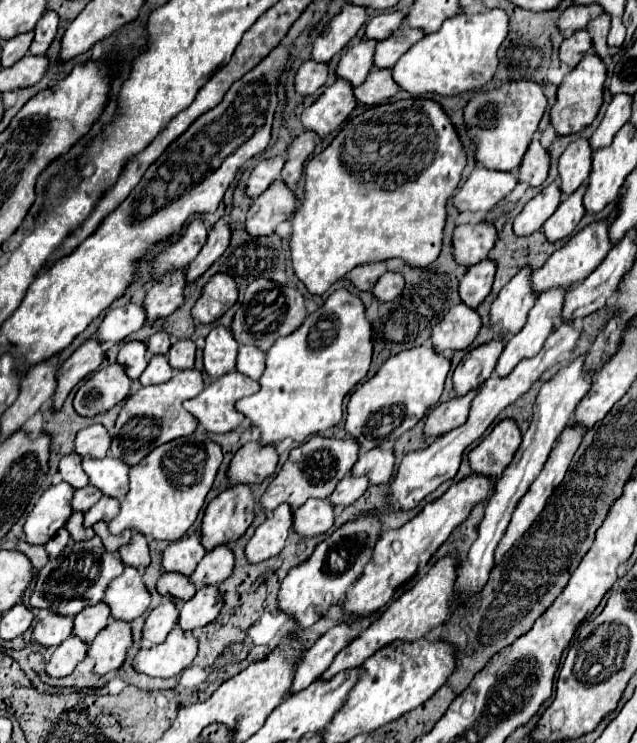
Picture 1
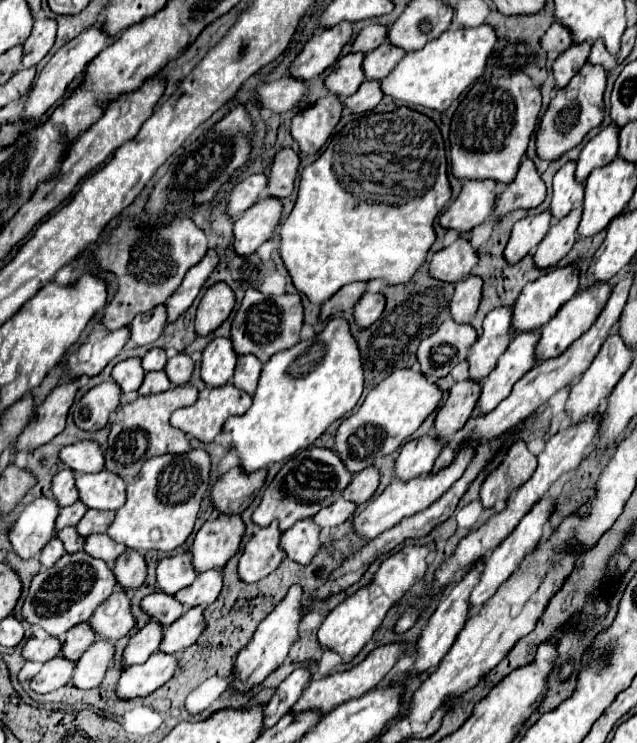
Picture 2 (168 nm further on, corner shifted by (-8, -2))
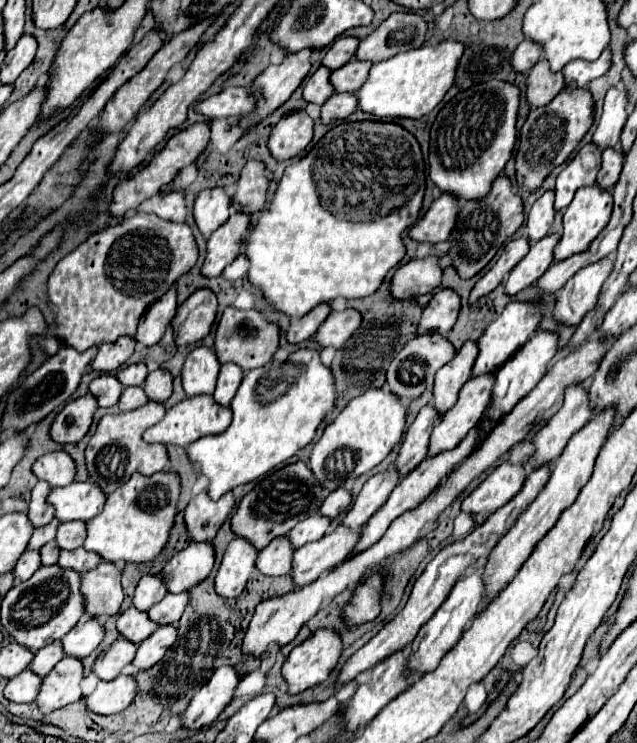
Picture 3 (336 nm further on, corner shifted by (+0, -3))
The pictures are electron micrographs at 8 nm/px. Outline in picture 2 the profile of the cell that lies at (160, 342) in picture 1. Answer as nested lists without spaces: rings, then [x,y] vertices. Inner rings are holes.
[[[153,348],[153,350],[149,350],[149,352],[141,358],[141,366],[143,366],[145,372],[163,370],[163,368],[165,368],[165,362],[167,362],[165,350],[161,350],[161,348]]]

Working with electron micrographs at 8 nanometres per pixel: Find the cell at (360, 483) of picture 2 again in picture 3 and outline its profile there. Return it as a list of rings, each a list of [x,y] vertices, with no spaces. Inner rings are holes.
[[[339,487],[327,495],[327,499],[321,505],[321,513],[335,519],[335,517],[339,517],[339,513],[345,513],[349,509],[351,499],[353,499],[351,491],[345,487]]]

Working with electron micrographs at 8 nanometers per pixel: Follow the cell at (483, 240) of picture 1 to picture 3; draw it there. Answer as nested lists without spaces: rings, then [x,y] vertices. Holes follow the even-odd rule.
[[[429,255],[425,259],[413,259],[399,267],[391,279],[391,293],[397,299],[409,299],[425,295],[439,287],[443,269],[439,257]]]

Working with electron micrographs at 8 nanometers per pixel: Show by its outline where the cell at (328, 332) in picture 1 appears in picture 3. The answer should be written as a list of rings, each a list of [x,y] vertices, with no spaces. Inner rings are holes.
[[[303,347],[303,349],[297,349],[295,353],[291,353],[287,361],[271,361],[265,367],[245,373],[241,387],[231,401],[233,423],[227,427],[227,431],[223,431],[219,435],[211,435],[211,437],[201,437],[199,441],[195,441],[187,447],[189,459],[193,463],[199,463],[199,471],[209,477],[209,489],[207,489],[209,497],[213,501],[217,501],[223,493],[235,489],[237,485],[249,483],[249,481],[265,475],[279,463],[293,457],[301,447],[305,447],[307,443],[313,441],[319,423],[325,419],[327,413],[331,413],[335,409],[335,403],[337,403],[335,379],[333,379],[331,367],[323,365],[323,361],[319,357],[319,349]]]

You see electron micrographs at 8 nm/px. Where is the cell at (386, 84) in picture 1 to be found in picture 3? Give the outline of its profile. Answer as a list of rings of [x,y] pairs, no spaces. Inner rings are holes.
[[[335,93],[327,103],[321,107],[321,121],[323,123],[339,123],[347,119],[357,109],[357,95],[355,93]]]

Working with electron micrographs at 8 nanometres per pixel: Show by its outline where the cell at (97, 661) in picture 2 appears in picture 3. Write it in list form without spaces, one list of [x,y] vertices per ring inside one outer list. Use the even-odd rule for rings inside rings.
[[[79,657],[61,659],[53,671],[43,677],[37,703],[43,713],[65,707],[81,699],[81,679],[83,679],[83,661]]]

